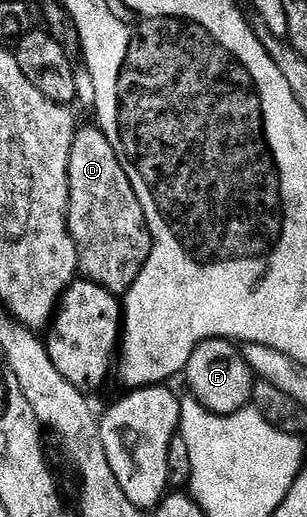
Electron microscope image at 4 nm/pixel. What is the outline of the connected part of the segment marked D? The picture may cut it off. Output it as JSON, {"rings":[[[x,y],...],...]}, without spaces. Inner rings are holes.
{"rings":[[[95,124],[77,128],[74,143],[70,147],[70,167],[68,168],[70,183],[70,203],[68,204],[68,230],[76,244],[80,256],[79,272],[85,278],[102,287],[106,291],[123,295],[134,287],[138,275],[146,267],[152,254],[152,233],[146,223],[146,215],[142,211],[142,203],[138,203],[138,195],[114,151],[110,147],[110,139]]]}

